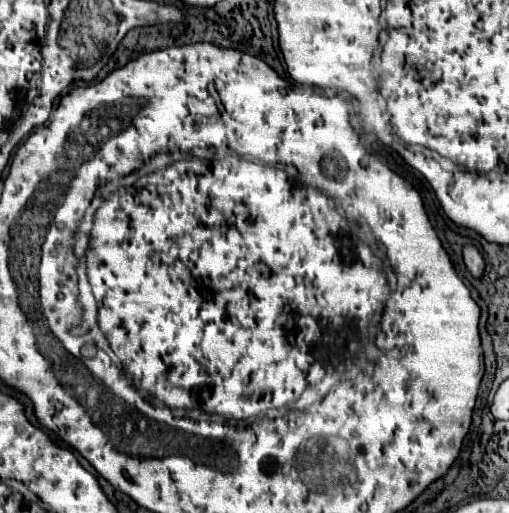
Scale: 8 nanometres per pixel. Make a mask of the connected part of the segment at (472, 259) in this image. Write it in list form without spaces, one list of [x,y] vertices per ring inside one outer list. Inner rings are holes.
[[[465,245],[463,247],[463,261],[465,261],[471,275],[481,277],[485,263],[483,263],[483,257],[481,257],[481,253],[479,253],[479,249],[475,245]]]

